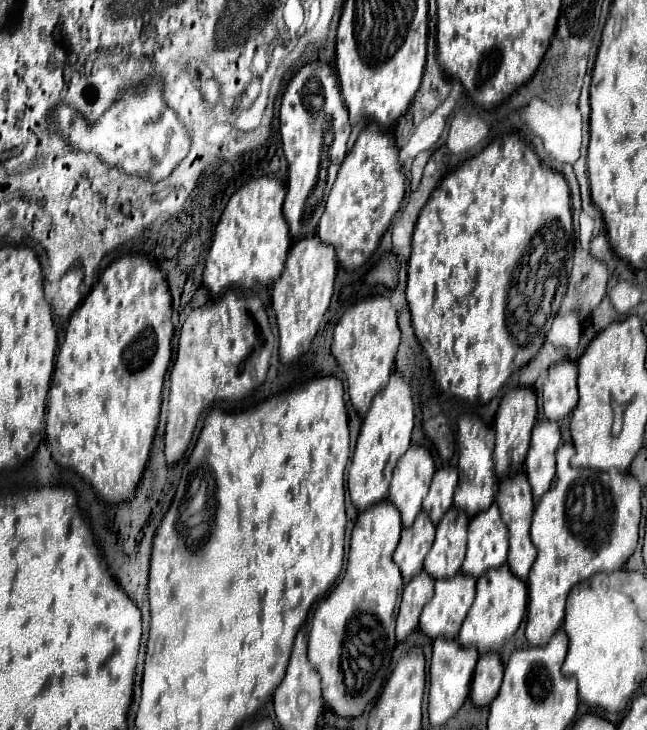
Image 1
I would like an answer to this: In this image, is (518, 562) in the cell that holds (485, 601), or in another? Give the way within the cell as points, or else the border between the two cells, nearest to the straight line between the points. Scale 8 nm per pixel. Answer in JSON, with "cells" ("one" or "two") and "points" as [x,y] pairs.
{"cells":"two","points":[[507,564],[513,575],[516,575],[517,577],[519,577],[519,579],[528,582]]}

